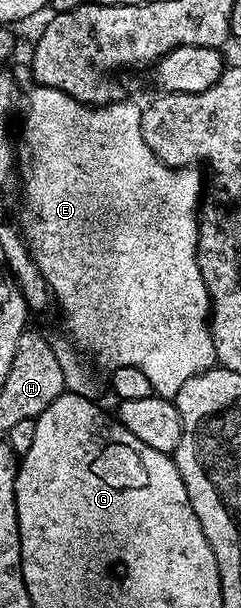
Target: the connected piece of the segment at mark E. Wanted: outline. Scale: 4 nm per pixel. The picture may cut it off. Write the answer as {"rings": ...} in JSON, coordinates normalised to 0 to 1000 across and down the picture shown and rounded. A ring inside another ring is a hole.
{"rings":[[[353,174],[336,181],[112,181],[100,192],[100,247],[116,252],[116,275],[100,286],[100,347],[83,352],[79,377],[137,429],[166,442],[195,475],[232,488],[266,530],[299,548],[299,556],[349,576],[402,582],[432,595],[465,595],[469,604],[535,602],[622,625],[635,648],[672,655],[726,656],[739,638],[805,618],[884,607],[900,600],[896,574],[871,541],[871,498],[863,475],[838,461],[838,447],[813,426],[813,382],[822,377],[822,340],[838,331],[834,281],[793,273],[693,273],[589,230],[581,209],[585,176],[552,181],[461,181],[440,174]]]}

